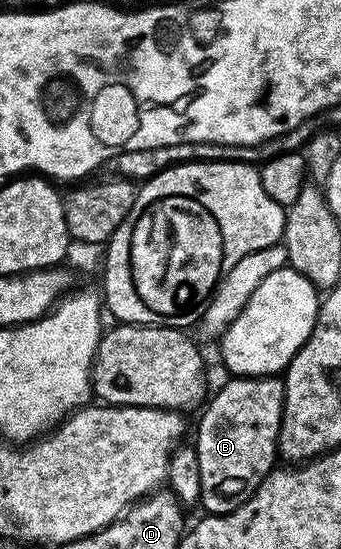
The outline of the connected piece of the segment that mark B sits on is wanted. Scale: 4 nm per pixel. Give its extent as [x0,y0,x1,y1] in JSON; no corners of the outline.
[195,375,283,514]

